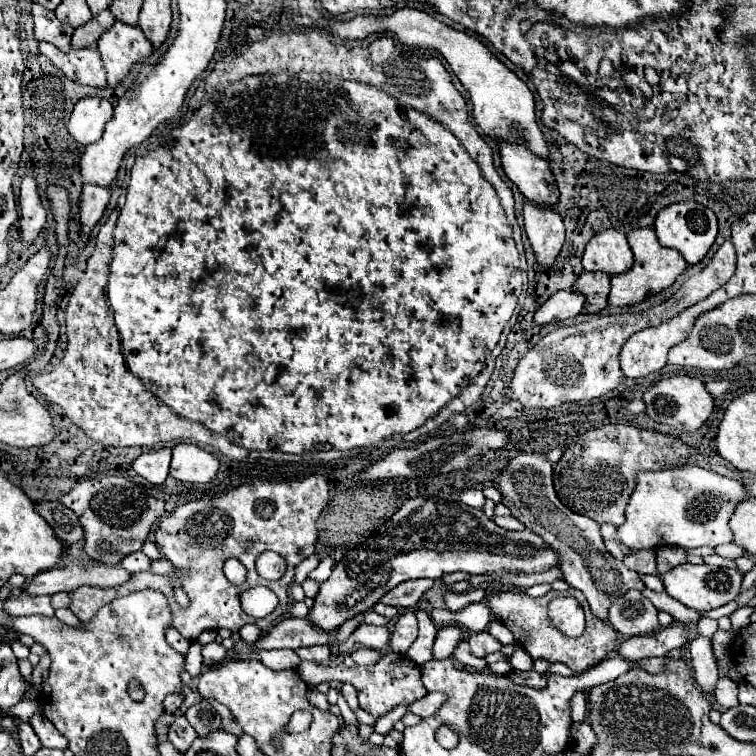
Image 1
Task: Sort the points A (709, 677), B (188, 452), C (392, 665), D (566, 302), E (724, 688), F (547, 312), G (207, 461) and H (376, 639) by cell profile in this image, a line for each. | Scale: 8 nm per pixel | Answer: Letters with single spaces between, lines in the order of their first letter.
A
B G
C
D F
E
H

